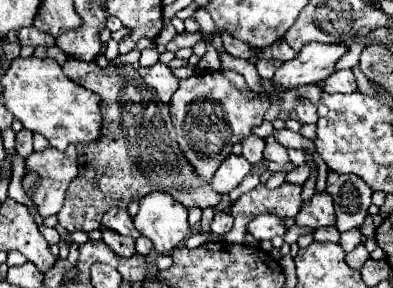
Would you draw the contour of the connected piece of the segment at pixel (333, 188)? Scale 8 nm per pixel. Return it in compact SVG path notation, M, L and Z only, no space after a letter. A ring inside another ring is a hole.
M328 172L326 192L334 198L338 232L358 228L364 222L372 190L366 186L366 182L360 176Z

